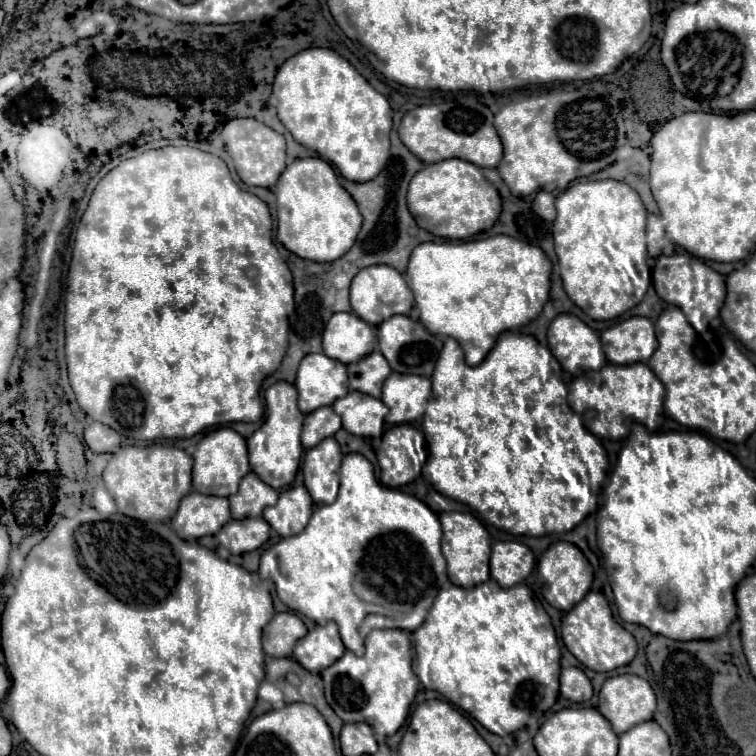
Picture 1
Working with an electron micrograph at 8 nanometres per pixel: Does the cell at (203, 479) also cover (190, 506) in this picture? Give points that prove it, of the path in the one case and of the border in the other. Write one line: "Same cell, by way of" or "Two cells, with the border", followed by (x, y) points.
Two cells, with the border (192, 491), (200, 492), (201, 494), (206, 494), (209, 496), (228, 497)

